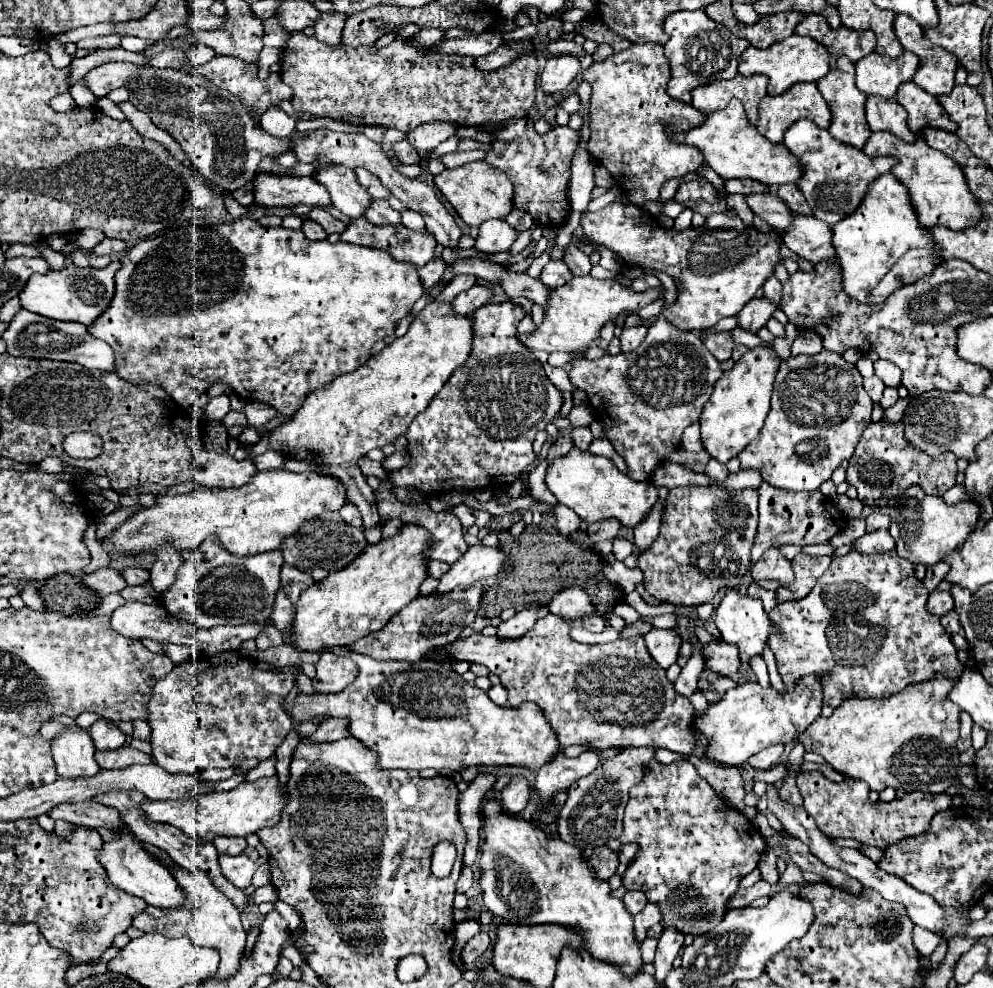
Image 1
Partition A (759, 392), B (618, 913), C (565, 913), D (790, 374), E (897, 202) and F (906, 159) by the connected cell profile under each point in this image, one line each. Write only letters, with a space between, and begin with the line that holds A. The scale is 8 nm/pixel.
A
B C
D
E
F

